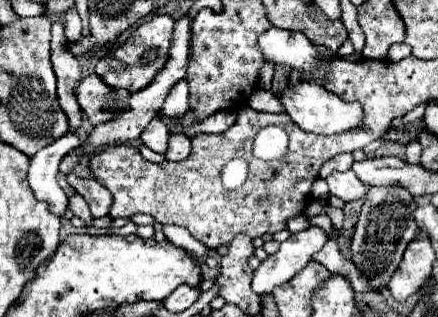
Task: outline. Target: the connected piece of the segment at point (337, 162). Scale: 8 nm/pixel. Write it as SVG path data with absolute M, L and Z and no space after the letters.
M338 154L338 156L334 156L334 158L330 158L328 162L324 162L324 166L320 168L320 178L326 178L330 172L334 172L334 170L348 170L350 166L352 166L352 154Z

